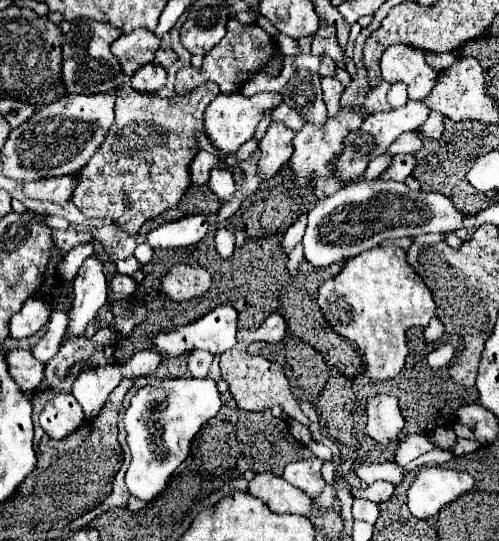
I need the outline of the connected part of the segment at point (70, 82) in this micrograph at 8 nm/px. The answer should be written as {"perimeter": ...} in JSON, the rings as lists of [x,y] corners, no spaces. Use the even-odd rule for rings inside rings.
{"perimeter":[[[82,18],[80,22],[72,22],[68,36],[62,44],[62,82],[68,90],[66,94],[96,94],[96,92],[110,92],[120,88],[126,78],[120,74],[120,62],[112,58],[110,44],[120,36],[120,30],[114,26],[104,26],[96,20]]]}

